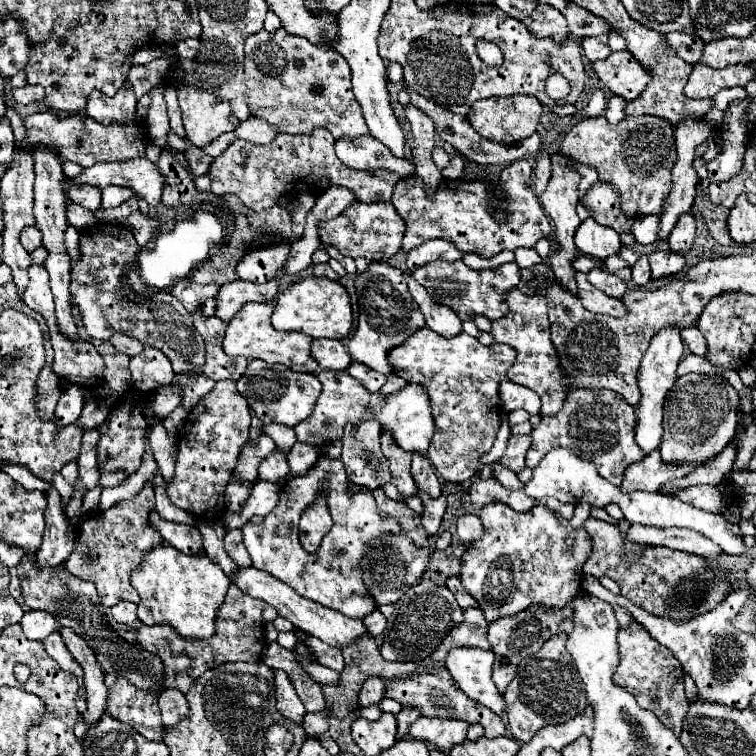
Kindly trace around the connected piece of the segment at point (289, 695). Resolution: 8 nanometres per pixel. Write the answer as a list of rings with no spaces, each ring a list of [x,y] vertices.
[[[275,671],[275,695],[277,695],[277,711],[285,719],[303,725],[305,707],[303,707],[301,699],[297,697],[295,687],[289,681],[289,677],[285,675],[285,671]]]

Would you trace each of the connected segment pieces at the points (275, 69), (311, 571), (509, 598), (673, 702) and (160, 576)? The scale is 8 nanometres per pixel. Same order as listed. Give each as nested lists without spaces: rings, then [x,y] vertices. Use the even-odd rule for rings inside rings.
[[[283,27],[271,33],[261,29],[259,33],[253,33],[249,39],[245,39],[245,87],[245,101],[251,115],[265,119],[283,133],[309,133],[317,127],[323,127],[335,139],[355,139],[359,135],[369,134],[361,105],[351,91],[351,69],[347,61],[333,47],[317,47],[307,39],[289,35]]]
[[[321,455],[319,461],[305,475],[293,477],[283,485],[283,495],[279,497],[277,507],[263,517],[263,523],[247,523],[241,531],[253,567],[269,571],[273,577],[293,587],[305,599],[335,609],[347,617],[365,619],[377,609],[377,603],[363,583],[361,559],[373,541],[385,539],[389,535],[401,535],[401,523],[395,517],[381,515],[377,511],[375,497],[369,489],[357,493],[351,491],[351,481],[345,473],[341,459]],[[325,477],[329,479],[327,503],[333,517],[333,527],[325,535],[321,547],[315,553],[307,553],[299,543],[297,523],[301,511],[313,499],[309,495],[317,495],[319,481]]]
[[[491,503],[481,509],[479,517],[485,523],[485,535],[467,547],[461,583],[479,601],[489,623],[529,605],[563,607],[581,591],[581,567],[591,551],[585,529],[571,529],[569,521],[555,517],[545,505],[517,513],[503,503]]]
[[[631,623],[627,629],[619,629],[619,667],[615,671],[613,681],[625,689],[629,689],[637,703],[659,715],[661,723],[673,729],[677,735],[681,733],[683,719],[689,711],[689,701],[683,691],[685,671],[675,655],[667,647],[661,647],[639,623]]]
[[[167,543],[153,547],[153,551],[145,555],[141,569],[133,571],[131,583],[141,597],[137,609],[141,623],[167,623],[179,635],[191,639],[209,639],[215,635],[215,619],[231,585],[223,569],[217,563],[209,561],[205,555],[183,555]]]

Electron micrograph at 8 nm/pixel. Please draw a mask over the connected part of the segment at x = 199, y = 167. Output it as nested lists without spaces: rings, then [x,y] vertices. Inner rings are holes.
[[[191,145],[187,151],[185,151],[185,159],[189,163],[189,169],[195,177],[201,177],[201,175],[207,175],[209,171],[209,163],[213,161],[213,157],[209,157],[203,149]]]

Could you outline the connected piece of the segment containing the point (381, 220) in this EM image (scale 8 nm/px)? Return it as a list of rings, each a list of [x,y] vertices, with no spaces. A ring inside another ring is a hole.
[[[391,201],[387,203],[351,203],[341,215],[331,221],[321,223],[321,241],[323,247],[333,245],[347,257],[363,257],[369,263],[387,261],[401,249],[401,241],[405,235],[405,221],[397,215]]]

